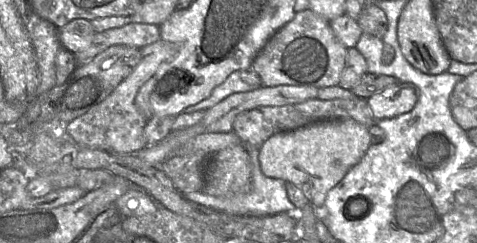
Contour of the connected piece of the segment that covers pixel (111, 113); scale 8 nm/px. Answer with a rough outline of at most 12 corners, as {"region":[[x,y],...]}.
{"region":[[160,38],[103,101],[65,124],[79,147],[146,147],[140,87],[178,47]]}

